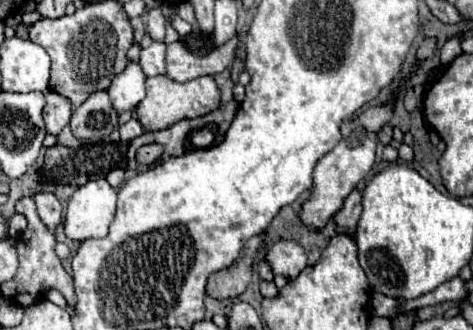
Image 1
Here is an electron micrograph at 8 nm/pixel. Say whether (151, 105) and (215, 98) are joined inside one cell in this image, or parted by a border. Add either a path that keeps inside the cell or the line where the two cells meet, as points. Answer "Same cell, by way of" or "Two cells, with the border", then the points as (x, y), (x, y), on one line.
Same cell, by way of (160, 110), (191, 98)

